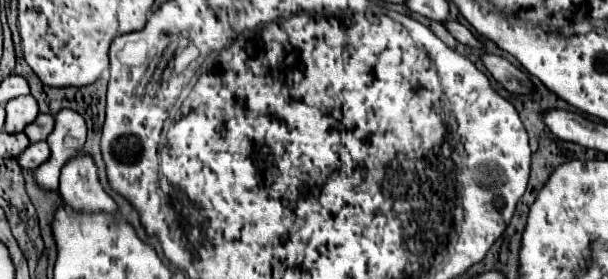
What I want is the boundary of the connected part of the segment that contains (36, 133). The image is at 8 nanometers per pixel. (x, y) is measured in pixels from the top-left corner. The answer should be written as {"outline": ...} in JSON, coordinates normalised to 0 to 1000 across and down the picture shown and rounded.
{"outline":[[[66,405],[63,427],[56,427],[56,441],[46,441],[43,448],[39,477],[46,484],[46,498],[53,513],[56,505],[76,505],[76,491],[86,477],[86,455],[89,455],[89,419]]]}

